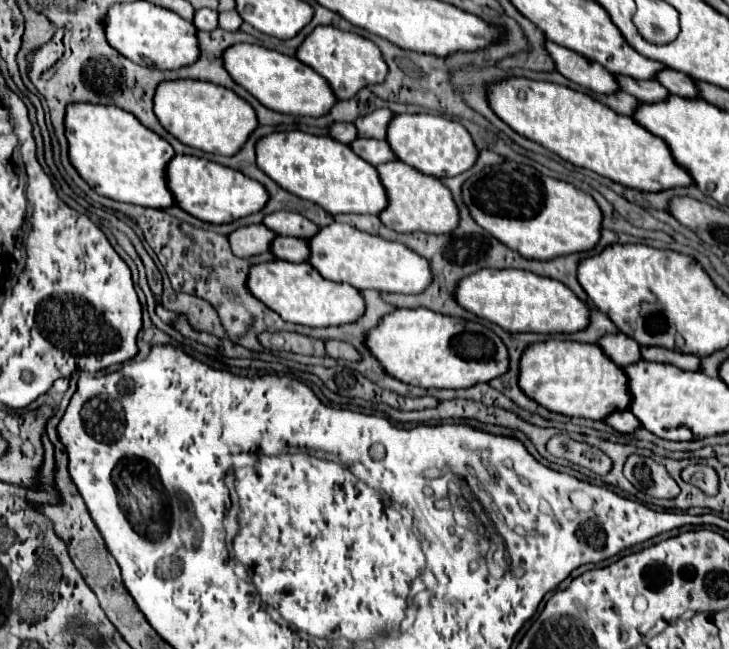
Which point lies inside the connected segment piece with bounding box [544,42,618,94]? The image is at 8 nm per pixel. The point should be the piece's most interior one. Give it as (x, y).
(588, 74)

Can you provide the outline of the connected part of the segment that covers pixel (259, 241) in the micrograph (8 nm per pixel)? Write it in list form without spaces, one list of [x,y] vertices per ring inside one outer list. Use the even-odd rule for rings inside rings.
[[[264,224],[242,226],[242,228],[236,228],[236,230],[228,236],[230,246],[232,246],[232,252],[234,252],[236,256],[240,256],[240,258],[254,256],[254,254],[260,254],[260,252],[270,250],[272,238],[274,238],[272,230],[264,228]]]

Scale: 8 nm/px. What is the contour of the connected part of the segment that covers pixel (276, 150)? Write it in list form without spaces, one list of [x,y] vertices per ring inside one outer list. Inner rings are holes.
[[[282,130],[272,132],[256,142],[256,164],[268,174],[282,190],[322,206],[330,214],[378,214],[386,206],[386,192],[380,184],[376,168],[356,156],[350,146],[340,144],[328,136],[314,136],[302,130]]]

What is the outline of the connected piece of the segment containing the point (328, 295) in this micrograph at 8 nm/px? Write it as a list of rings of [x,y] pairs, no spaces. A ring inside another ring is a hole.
[[[270,260],[262,264],[254,264],[248,272],[246,288],[250,294],[266,304],[270,310],[280,314],[282,320],[302,326],[340,326],[354,322],[364,312],[364,300],[360,292],[356,292],[348,284],[338,284],[322,278],[312,266],[306,262],[294,264],[284,260]]]

